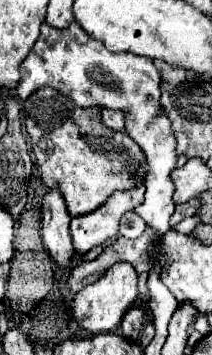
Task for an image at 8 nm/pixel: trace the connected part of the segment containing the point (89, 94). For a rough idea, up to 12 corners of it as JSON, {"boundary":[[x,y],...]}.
{"boundary":[[43,22],[19,98],[51,86],[127,112],[151,174],[135,212],[159,244],[175,210],[175,136],[151,58]]}

